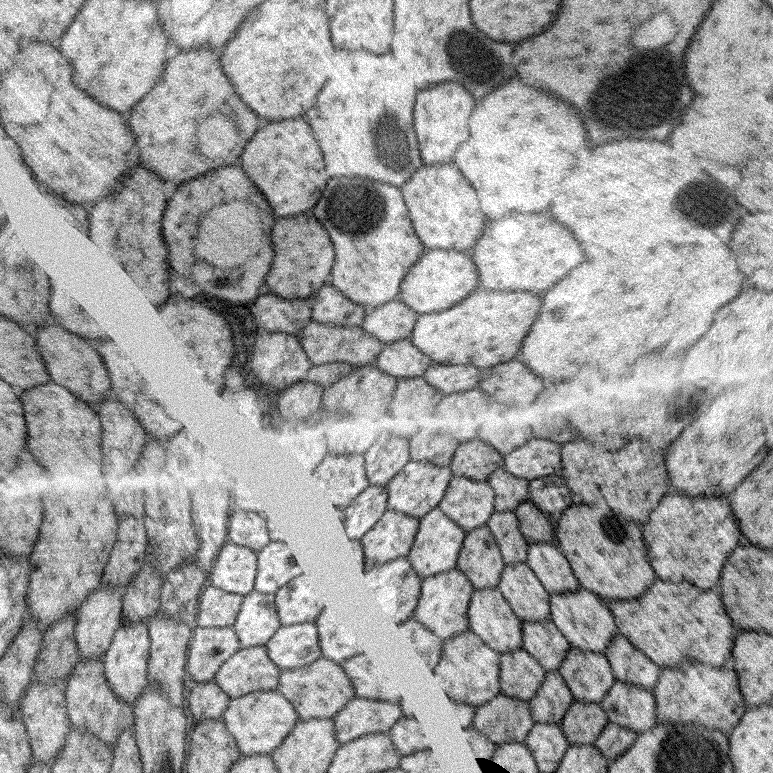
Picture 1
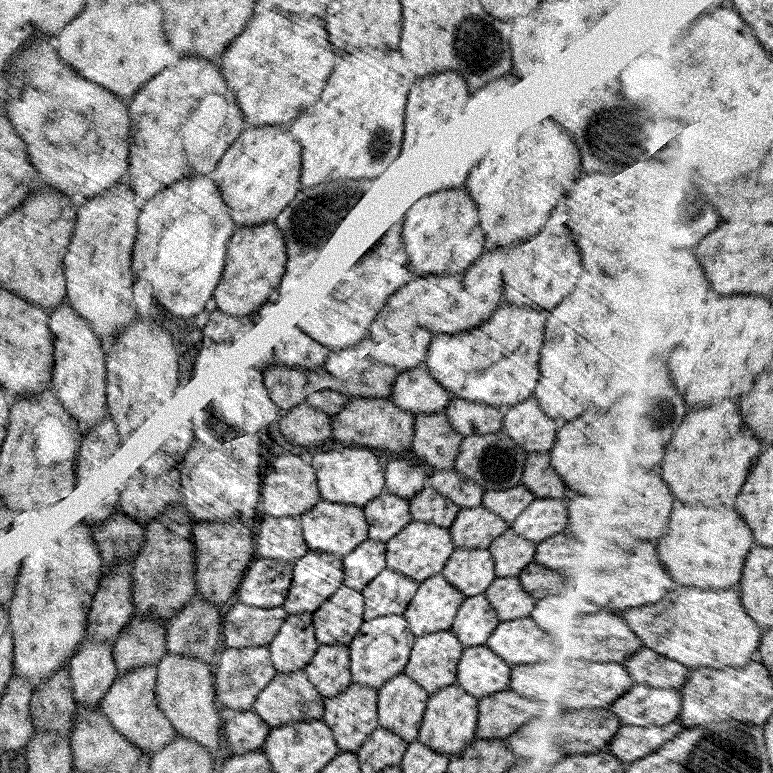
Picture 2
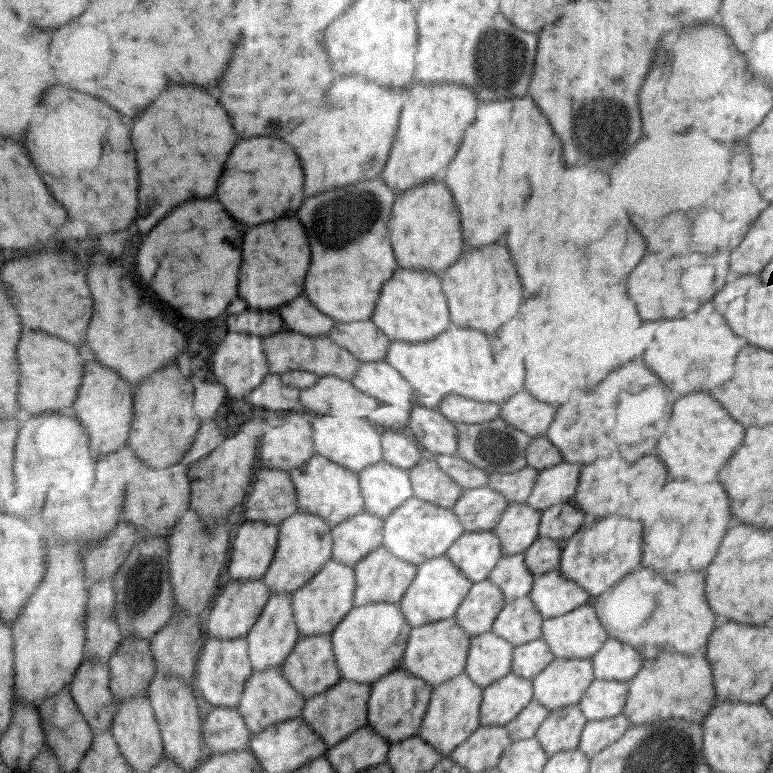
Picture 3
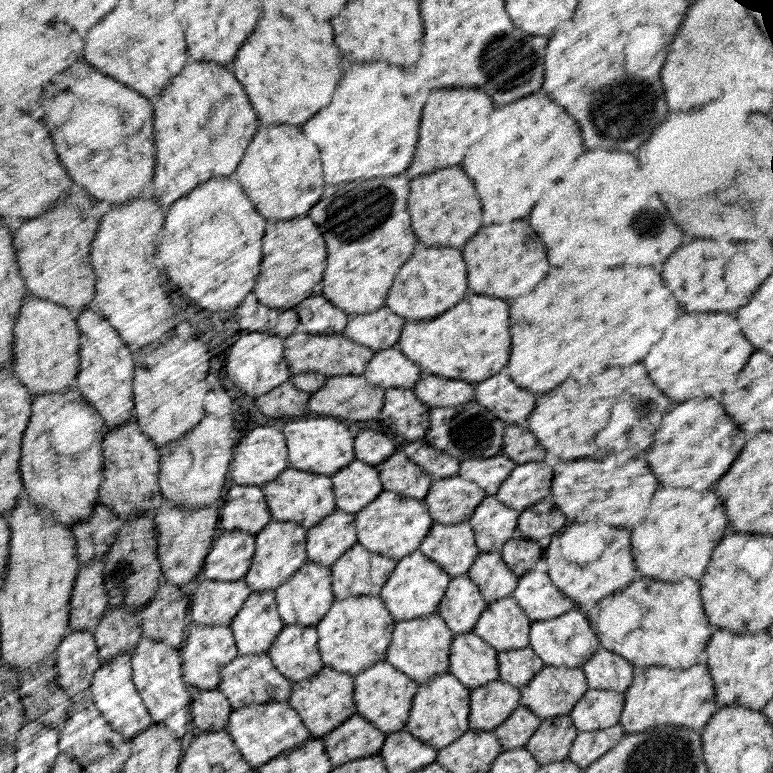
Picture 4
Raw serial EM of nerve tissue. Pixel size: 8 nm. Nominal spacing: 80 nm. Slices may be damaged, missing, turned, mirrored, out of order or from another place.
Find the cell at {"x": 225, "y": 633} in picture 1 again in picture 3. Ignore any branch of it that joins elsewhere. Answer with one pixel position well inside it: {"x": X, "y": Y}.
{"x": 224, "y": 669}

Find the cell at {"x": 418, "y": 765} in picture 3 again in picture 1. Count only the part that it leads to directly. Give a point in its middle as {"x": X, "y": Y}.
{"x": 413, "y": 735}

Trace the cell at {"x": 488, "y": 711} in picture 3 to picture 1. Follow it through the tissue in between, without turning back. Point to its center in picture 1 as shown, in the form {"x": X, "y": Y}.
{"x": 521, "y": 673}

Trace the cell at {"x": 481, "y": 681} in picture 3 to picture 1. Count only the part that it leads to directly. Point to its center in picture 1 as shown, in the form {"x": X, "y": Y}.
{"x": 494, "y": 619}

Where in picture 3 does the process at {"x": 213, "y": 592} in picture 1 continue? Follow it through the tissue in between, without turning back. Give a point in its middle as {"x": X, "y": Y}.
{"x": 237, "y": 609}

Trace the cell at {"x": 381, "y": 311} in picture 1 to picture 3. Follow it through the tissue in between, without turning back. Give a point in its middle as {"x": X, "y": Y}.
{"x": 366, "y": 342}

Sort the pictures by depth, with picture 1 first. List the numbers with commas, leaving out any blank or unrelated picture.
1, 2, 4, 3

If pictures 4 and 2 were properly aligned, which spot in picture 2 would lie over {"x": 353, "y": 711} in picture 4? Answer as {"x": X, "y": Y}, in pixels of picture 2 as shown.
{"x": 376, "y": 728}

